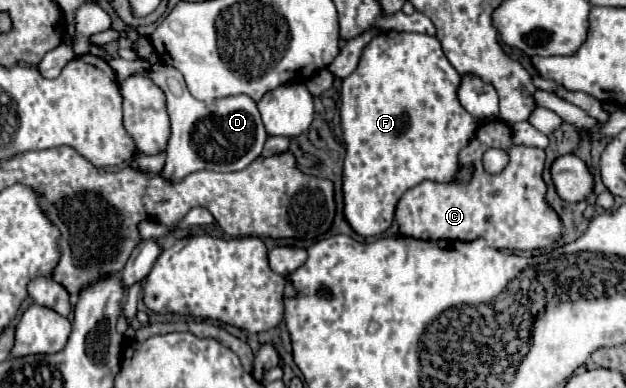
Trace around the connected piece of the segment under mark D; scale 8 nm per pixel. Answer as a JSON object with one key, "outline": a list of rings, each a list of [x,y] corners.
{"outline":[[[115,57],[109,61],[111,69],[115,71],[117,79],[123,81],[129,75],[145,75],[161,87],[167,99],[167,113],[171,119],[171,135],[167,143],[167,161],[163,175],[169,179],[183,179],[193,171],[241,171],[249,163],[253,163],[265,145],[267,131],[263,127],[257,103],[249,99],[249,95],[235,95],[225,99],[213,99],[213,101],[199,101],[195,99],[187,85],[183,75],[161,61],[157,63],[145,63],[141,61],[125,61],[121,57]]]}

